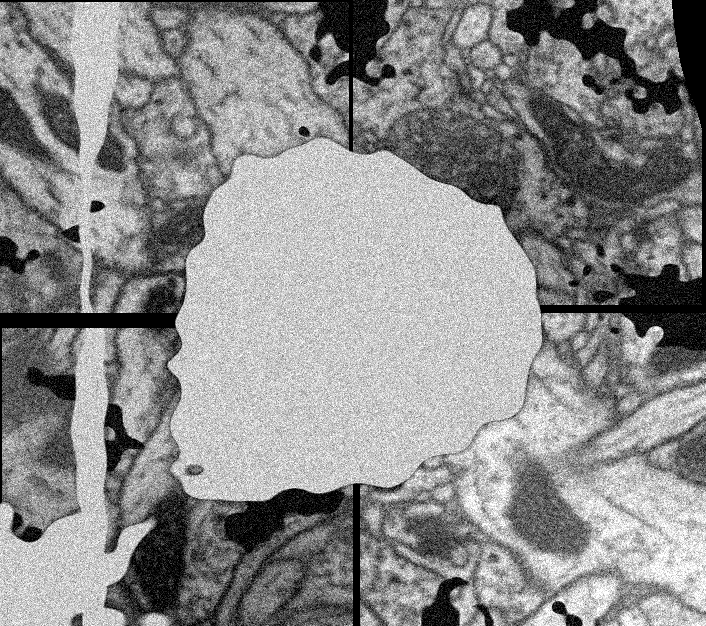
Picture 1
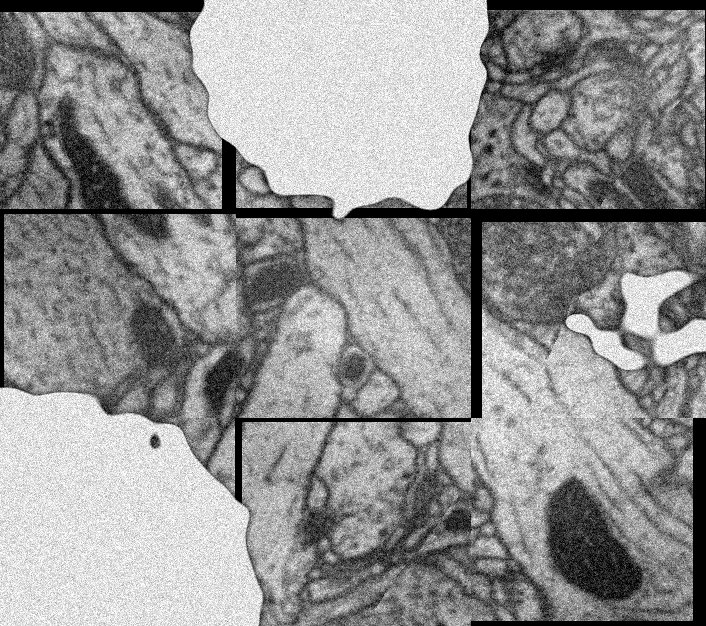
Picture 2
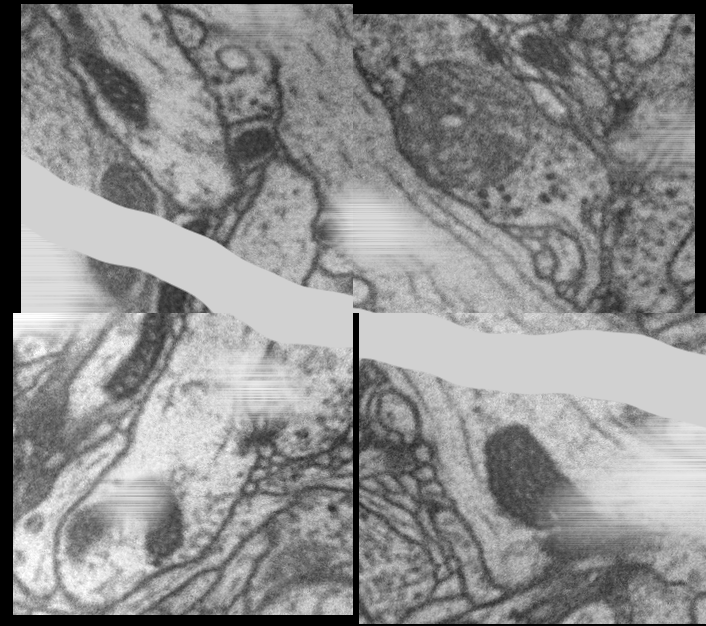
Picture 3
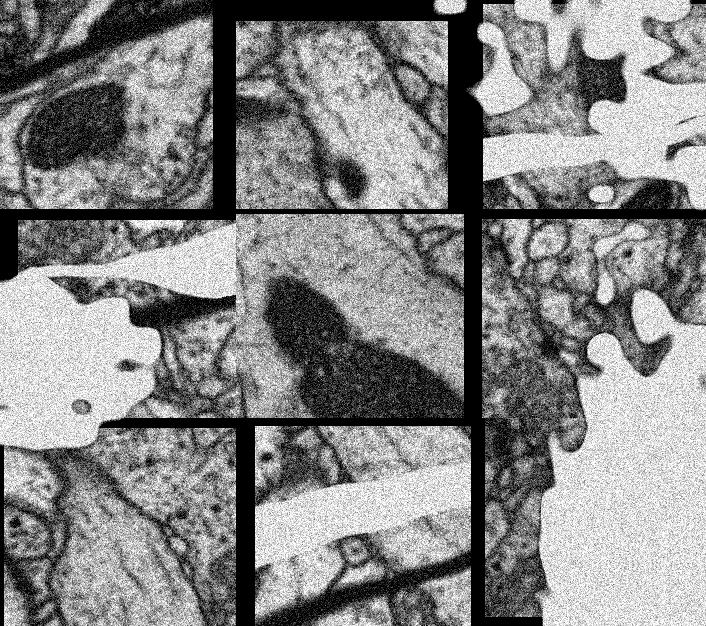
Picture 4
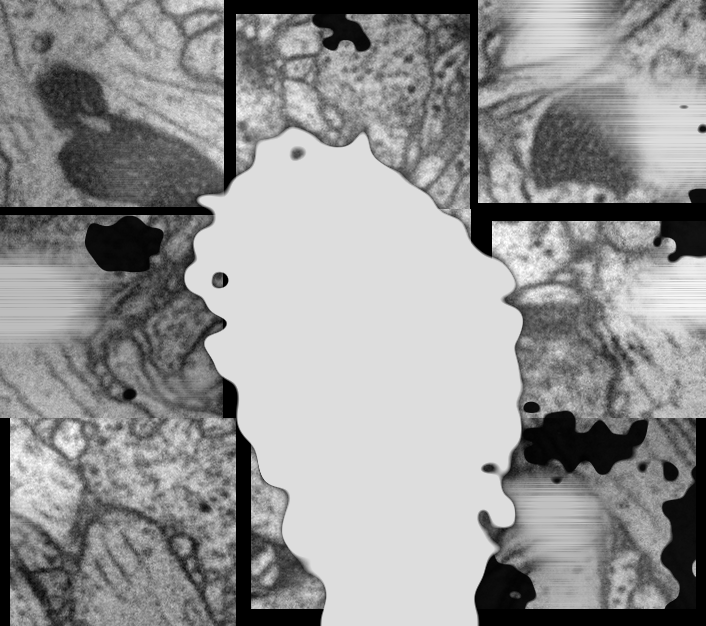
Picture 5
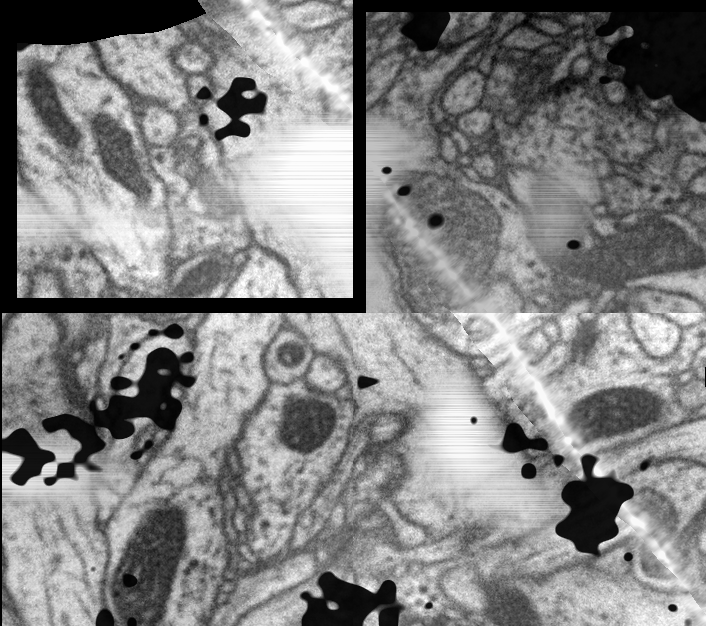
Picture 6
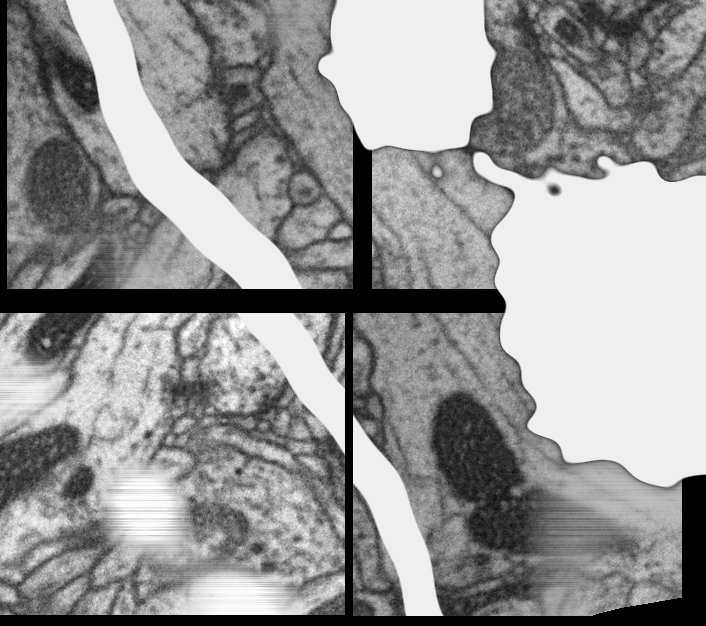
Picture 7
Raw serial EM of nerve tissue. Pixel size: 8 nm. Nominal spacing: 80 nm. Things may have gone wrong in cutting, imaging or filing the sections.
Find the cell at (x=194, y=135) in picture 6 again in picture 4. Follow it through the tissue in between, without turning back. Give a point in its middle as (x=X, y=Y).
(x=26, y=536)

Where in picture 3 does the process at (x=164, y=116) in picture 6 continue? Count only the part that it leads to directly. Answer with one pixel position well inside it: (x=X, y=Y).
(x=189, y=32)

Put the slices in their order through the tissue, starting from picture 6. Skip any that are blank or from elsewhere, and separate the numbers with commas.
6, 1, 2, 3, 7, 4, 5

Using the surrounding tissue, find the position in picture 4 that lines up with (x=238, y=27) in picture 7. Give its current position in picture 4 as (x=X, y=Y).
(x=19, y=527)

